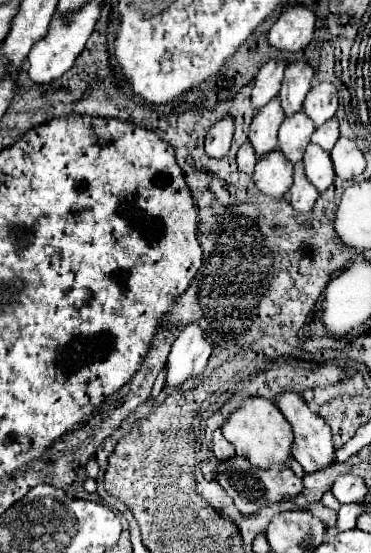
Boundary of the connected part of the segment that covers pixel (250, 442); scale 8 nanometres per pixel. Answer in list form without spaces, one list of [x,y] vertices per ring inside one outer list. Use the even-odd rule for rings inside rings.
[[[249,397],[243,401],[243,405],[223,423],[223,437],[233,443],[235,453],[245,457],[251,465],[257,465],[259,469],[269,469],[269,465],[287,465],[293,459],[293,437],[291,437],[291,425],[283,417],[283,413],[277,409],[277,405],[263,397]]]

